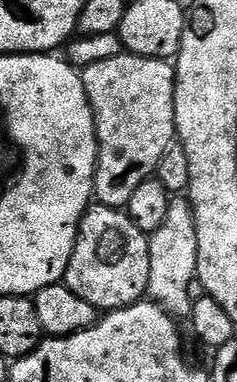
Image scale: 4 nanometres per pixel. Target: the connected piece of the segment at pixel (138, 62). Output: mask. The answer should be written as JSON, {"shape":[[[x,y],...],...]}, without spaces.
{"shape":[[[127,52],[114,56],[114,60],[102,60],[99,64],[90,64],[83,67],[82,77],[88,103],[92,105],[94,120],[96,121],[96,139],[100,147],[98,148],[98,160],[96,161],[96,188],[94,198],[99,205],[115,206],[117,208],[127,207],[130,196],[134,196],[134,191],[138,189],[138,184],[142,184],[146,179],[155,175],[158,164],[162,156],[177,141],[176,137],[176,68],[171,61],[162,58],[143,58],[137,54]]]}

